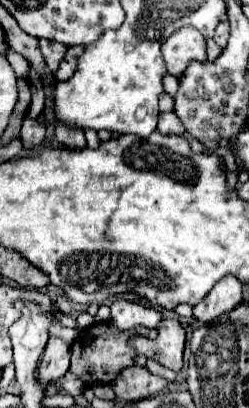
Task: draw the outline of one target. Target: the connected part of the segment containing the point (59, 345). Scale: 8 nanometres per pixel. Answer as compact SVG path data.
M50 337L38 367L38 385L46 391L50 383L64 377L64 373L68 371L68 361L70 361L68 345L62 339Z

